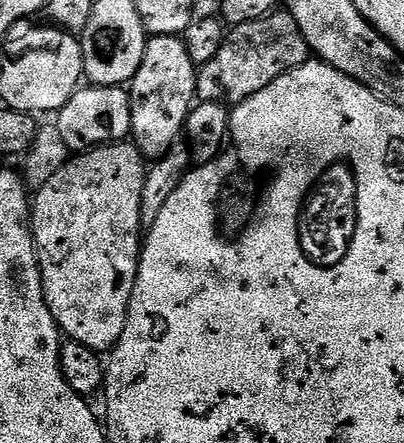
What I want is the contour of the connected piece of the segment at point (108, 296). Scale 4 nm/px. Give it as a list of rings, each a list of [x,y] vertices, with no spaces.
[[[133,143],[99,145],[97,149],[87,149],[71,156],[66,165],[60,167],[60,171],[56,171],[56,175],[52,175],[52,179],[48,179],[48,183],[44,183],[44,187],[37,189],[32,197],[32,212],[28,224],[34,234],[34,246],[38,252],[38,266],[42,272],[42,286],[44,287],[44,299],[48,303],[48,311],[52,311],[59,330],[69,340],[84,343],[84,347],[92,347],[100,355],[109,354],[126,326],[128,307],[138,274],[138,258],[144,244],[144,230],[140,219],[140,199],[144,193],[147,168],[148,165],[142,152]]]

